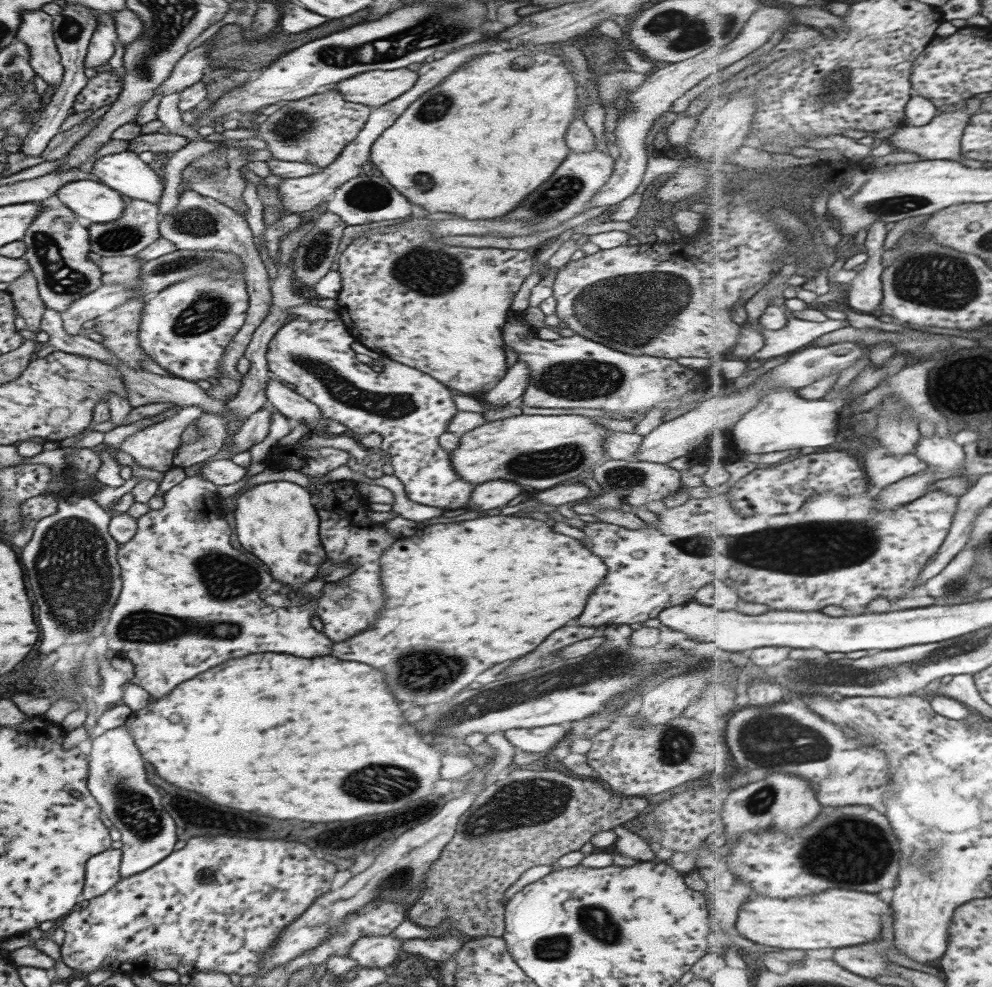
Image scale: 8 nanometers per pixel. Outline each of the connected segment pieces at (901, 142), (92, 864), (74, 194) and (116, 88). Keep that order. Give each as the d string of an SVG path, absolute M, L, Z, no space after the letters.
M963 107L956 111L941 112L925 126L901 126L887 139L895 151L913 152L929 160L963 160L962 139L972 117L969 108Z
M108 849L86 861L81 899L89 900L101 896L120 880L120 857L120 850Z
M75 178L57 189L53 195L74 214L91 223L110 223L122 215L123 200L116 190L101 182Z
M113 69L95 72L77 93L72 111L85 112L85 110L97 110L101 106L107 106L117 98L121 87L122 78L117 76Z

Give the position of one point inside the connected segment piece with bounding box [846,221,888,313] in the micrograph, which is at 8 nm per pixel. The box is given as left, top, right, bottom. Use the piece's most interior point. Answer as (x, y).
(865, 294)

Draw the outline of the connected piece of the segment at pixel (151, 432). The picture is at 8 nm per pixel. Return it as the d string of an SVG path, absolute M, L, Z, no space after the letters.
M186 406L172 417L153 423L124 439L117 447L134 459L141 468L165 473L172 467L174 450L180 444L181 433L202 414L198 406Z

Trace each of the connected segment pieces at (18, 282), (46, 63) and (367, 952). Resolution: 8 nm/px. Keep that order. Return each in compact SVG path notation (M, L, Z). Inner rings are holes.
M28 270L23 276L10 282L5 291L11 297L15 310L23 318L25 329L32 331L35 335L45 306L38 295L32 272Z
M41 9L23 11L15 37L26 44L34 74L41 77L47 86L53 84L56 87L63 66L52 35L52 16Z
M392 935L360 936L351 945L345 958L355 960L357 968L389 969L403 956L400 942Z

